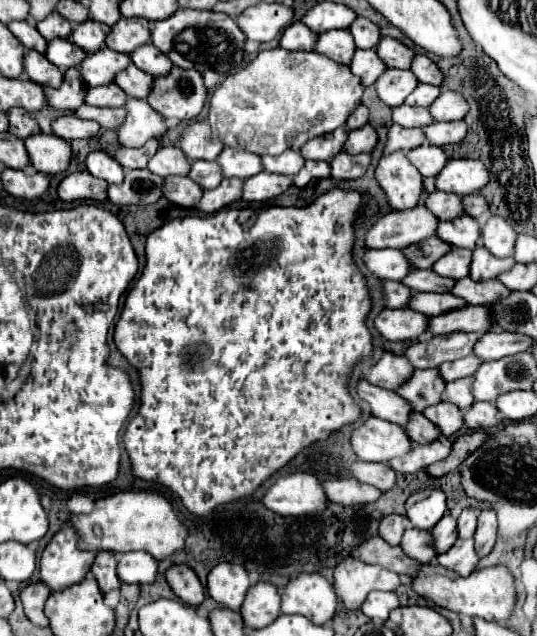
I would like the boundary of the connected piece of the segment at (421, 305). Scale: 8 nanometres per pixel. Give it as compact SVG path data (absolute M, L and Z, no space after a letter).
M414 292L410 300L410 308L416 312L422 312L426 316L440 316L444 312L464 308L468 306L466 300L460 300L458 296L448 294L432 294L432 292Z

